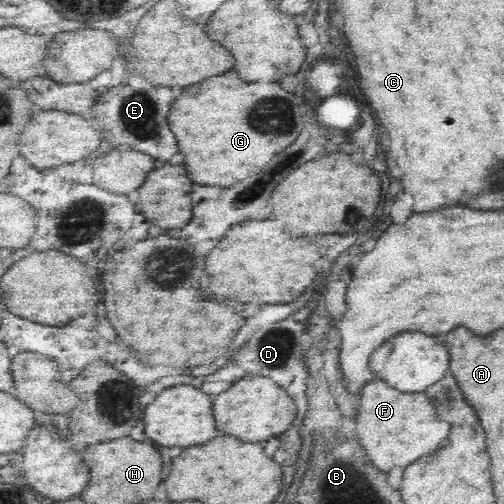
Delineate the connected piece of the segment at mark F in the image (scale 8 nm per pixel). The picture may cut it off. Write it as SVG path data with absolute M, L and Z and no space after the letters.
M372 379L362 386L356 414L356 434L374 466L390 472L396 466L408 466L424 454L438 450L442 440L450 434L450 424L440 422L436 410L425 391L402 393L380 379Z

